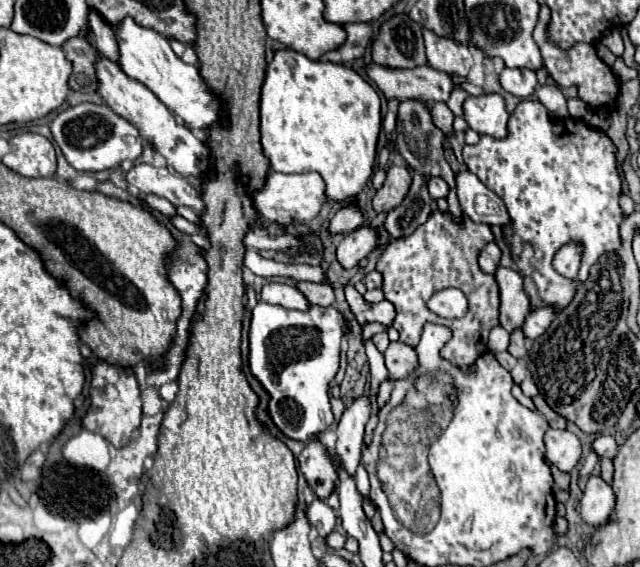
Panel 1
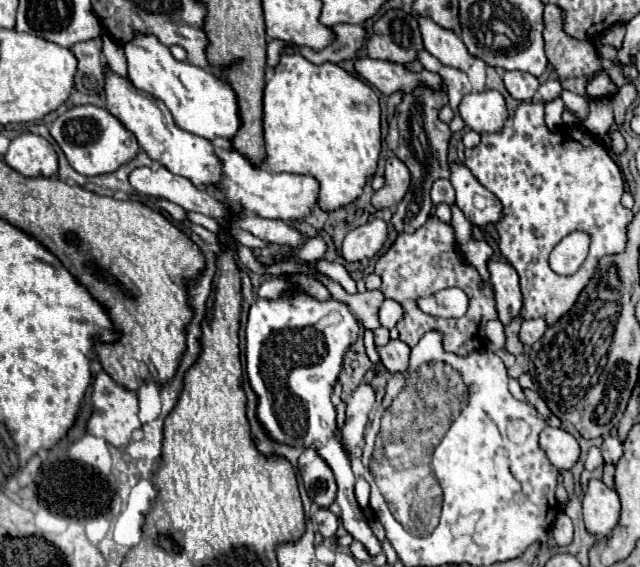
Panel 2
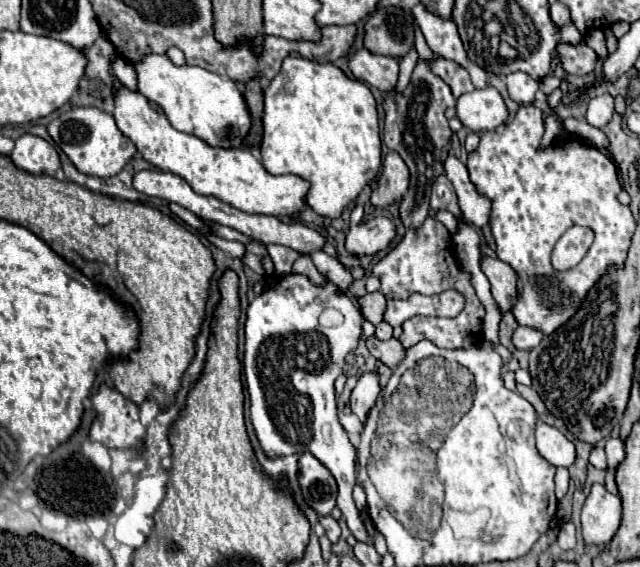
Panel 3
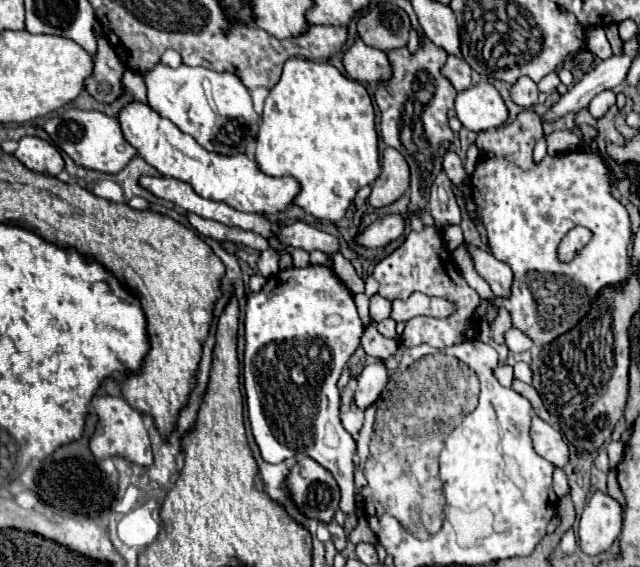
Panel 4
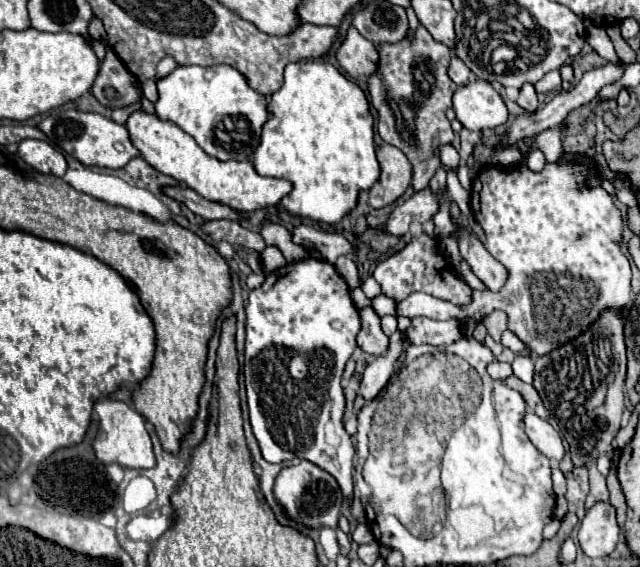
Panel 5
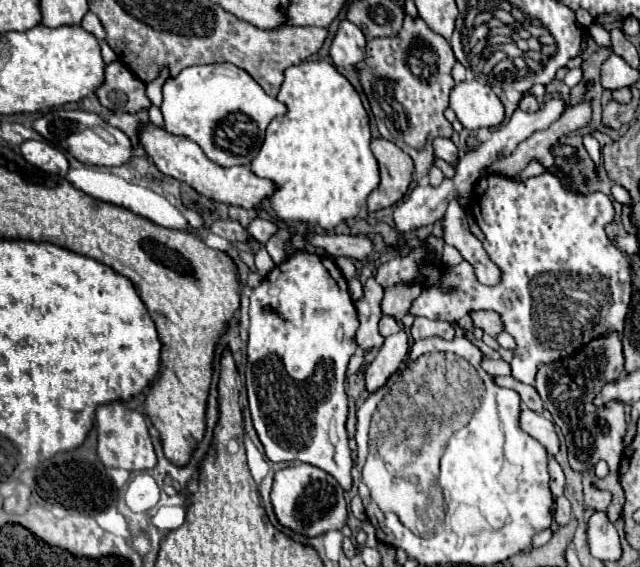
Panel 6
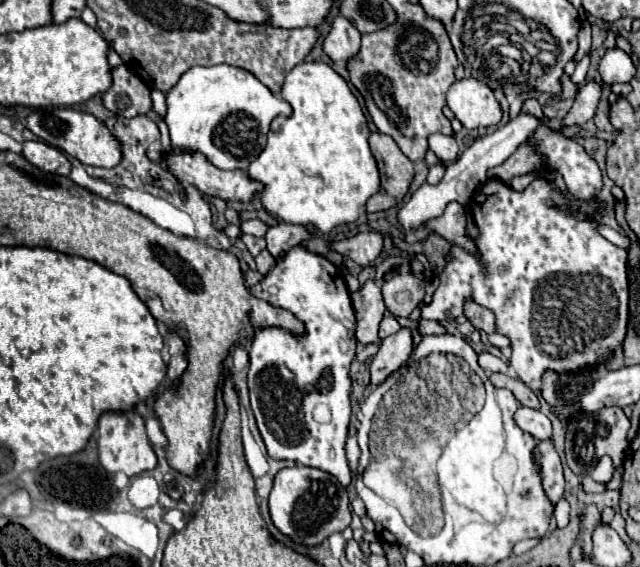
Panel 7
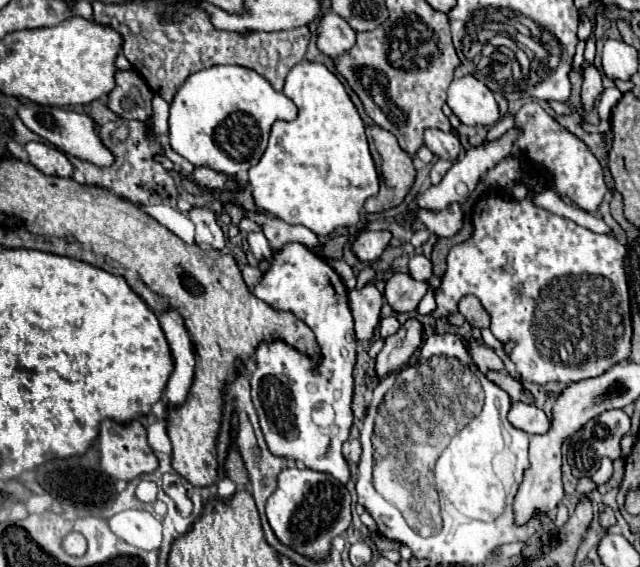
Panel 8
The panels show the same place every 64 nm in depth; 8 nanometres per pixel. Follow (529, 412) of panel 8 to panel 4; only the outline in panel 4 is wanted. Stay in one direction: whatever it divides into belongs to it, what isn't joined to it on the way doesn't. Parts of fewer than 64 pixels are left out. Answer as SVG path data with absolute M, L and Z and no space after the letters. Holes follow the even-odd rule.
M532 416L530 436L534 442L534 450L552 462L554 466L566 466L568 464L568 446L562 440L562 434L554 430L548 422L540 420L538 416Z

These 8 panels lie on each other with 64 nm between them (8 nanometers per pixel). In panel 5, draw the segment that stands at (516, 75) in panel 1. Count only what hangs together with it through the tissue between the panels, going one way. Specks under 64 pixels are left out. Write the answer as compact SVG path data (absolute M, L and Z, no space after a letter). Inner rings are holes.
M524 84L524 88L520 90L518 106L522 106L526 112L536 112L536 108L538 108L538 98L536 98L536 90L534 90L532 84Z

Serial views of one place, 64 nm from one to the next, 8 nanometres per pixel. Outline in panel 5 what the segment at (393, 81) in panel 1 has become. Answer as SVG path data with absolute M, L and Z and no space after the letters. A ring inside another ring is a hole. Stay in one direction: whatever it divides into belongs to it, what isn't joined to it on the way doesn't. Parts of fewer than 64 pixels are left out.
M354 26L336 50L336 60L352 78L368 78L376 72L376 48Z

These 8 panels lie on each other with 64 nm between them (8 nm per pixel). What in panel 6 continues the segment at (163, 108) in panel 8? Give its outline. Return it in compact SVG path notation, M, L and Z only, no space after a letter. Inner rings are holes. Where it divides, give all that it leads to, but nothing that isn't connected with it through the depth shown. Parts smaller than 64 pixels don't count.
M162 70L160 78L156 78L152 84L146 84L148 98L152 100L152 104L154 104L156 108L160 108L160 104L162 104L162 82L164 82L166 76L168 76L168 70Z

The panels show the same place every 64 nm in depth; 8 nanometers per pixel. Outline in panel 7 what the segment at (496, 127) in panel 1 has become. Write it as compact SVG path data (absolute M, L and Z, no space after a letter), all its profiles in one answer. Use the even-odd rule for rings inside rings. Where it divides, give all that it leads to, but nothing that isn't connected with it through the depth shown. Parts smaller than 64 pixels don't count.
M476 78L456 80L448 94L448 108L462 122L464 128L486 128L496 126L502 118L500 104L494 98L494 92Z

